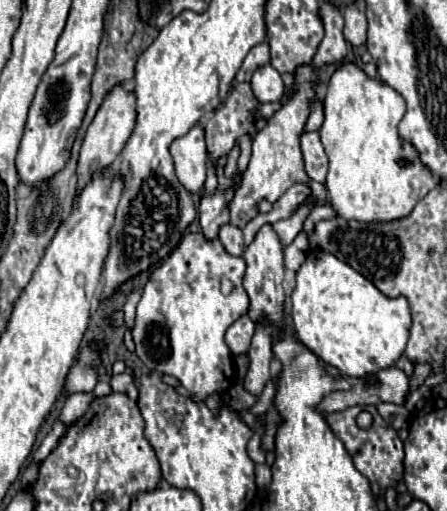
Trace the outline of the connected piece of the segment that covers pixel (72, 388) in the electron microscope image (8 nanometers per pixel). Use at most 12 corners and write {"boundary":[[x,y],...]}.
{"boundary":[[91,347],[67,375],[65,393],[93,393],[97,353]]}

